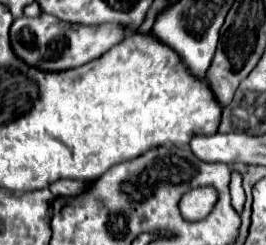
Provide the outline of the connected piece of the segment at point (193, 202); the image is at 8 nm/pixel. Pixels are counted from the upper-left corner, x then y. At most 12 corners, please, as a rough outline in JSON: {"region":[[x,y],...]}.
{"region":[[210,185],[190,189],[180,209],[198,221],[214,209],[218,191]]}

